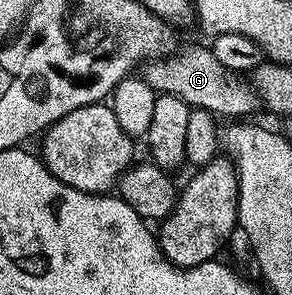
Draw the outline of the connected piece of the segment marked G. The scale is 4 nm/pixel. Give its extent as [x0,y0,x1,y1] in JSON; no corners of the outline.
[142,44,261,119]

